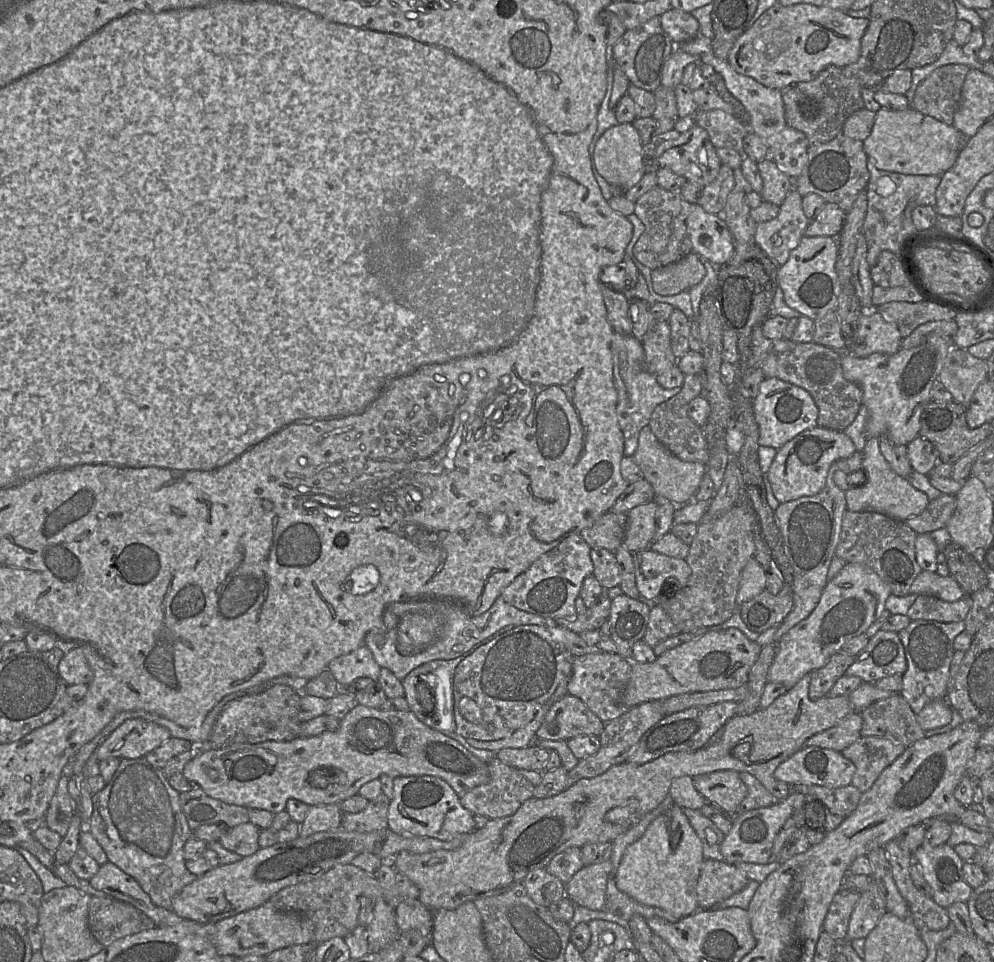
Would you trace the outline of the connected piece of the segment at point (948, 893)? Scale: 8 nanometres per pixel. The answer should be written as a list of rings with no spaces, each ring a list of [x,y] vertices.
[[[947,843],[938,847],[920,846],[913,853],[913,861],[920,865],[923,876],[932,889],[932,899],[947,909],[955,902],[967,903],[973,889],[965,882],[962,867],[964,861]]]

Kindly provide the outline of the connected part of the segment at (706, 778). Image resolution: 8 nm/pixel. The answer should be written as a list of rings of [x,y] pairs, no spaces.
[[[719,770],[692,778],[706,802],[727,813],[737,812],[747,795],[747,786],[737,771]]]

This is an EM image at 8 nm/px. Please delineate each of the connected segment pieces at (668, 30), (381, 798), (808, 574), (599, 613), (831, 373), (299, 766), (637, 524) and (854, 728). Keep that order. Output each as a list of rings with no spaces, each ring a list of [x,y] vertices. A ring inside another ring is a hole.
[[[670,8],[660,17],[661,27],[675,45],[680,45],[699,35],[699,22],[691,13]]]
[[[381,793],[369,801],[367,807],[358,813],[343,813],[341,829],[350,832],[374,832],[388,828],[388,809],[391,799]]]
[[[855,451],[850,457],[835,461],[829,468],[824,488],[814,496],[800,497],[780,503],[775,510],[775,520],[781,532],[786,555],[793,567],[793,608],[779,624],[762,632],[756,642],[761,646],[778,644],[781,637],[792,627],[806,619],[817,606],[821,594],[828,583],[828,569],[835,556],[840,540],[842,519],[847,511],[845,492],[834,482],[834,473],[842,471],[846,475],[862,469],[863,454]]]
[[[603,594],[599,600],[584,613],[577,614],[573,618],[558,619],[555,624],[560,628],[566,628],[580,634],[599,628],[609,617],[611,599]]]
[[[762,325],[752,332],[753,367],[762,370],[766,378],[778,378],[806,390],[818,408],[817,425],[844,431],[855,419],[862,405],[861,388],[847,381],[842,372],[841,353],[814,341],[799,343],[791,339],[769,339],[763,335]]]
[[[358,704],[343,719],[335,731],[317,736],[297,737],[290,741],[265,741],[261,743],[237,743],[223,748],[209,749],[195,755],[183,768],[184,777],[197,783],[210,797],[248,809],[263,809],[274,815],[286,810],[289,799],[296,799],[309,806],[340,804],[359,793],[360,788],[382,775],[392,778],[406,776],[436,776],[445,780],[459,795],[485,784],[489,780],[489,769],[483,762],[457,740],[427,726],[416,715],[408,711],[388,711]],[[320,768],[319,780],[328,782],[326,788],[310,784],[309,775]]]
[[[655,500],[638,505],[627,513],[627,524],[622,545],[631,553],[650,548],[655,531]]]
[[[852,712],[837,725],[808,738],[803,747],[816,746],[841,752],[861,737],[861,728],[860,712]]]

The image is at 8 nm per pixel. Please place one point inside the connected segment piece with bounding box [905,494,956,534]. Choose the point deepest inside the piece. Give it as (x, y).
(939, 511)

